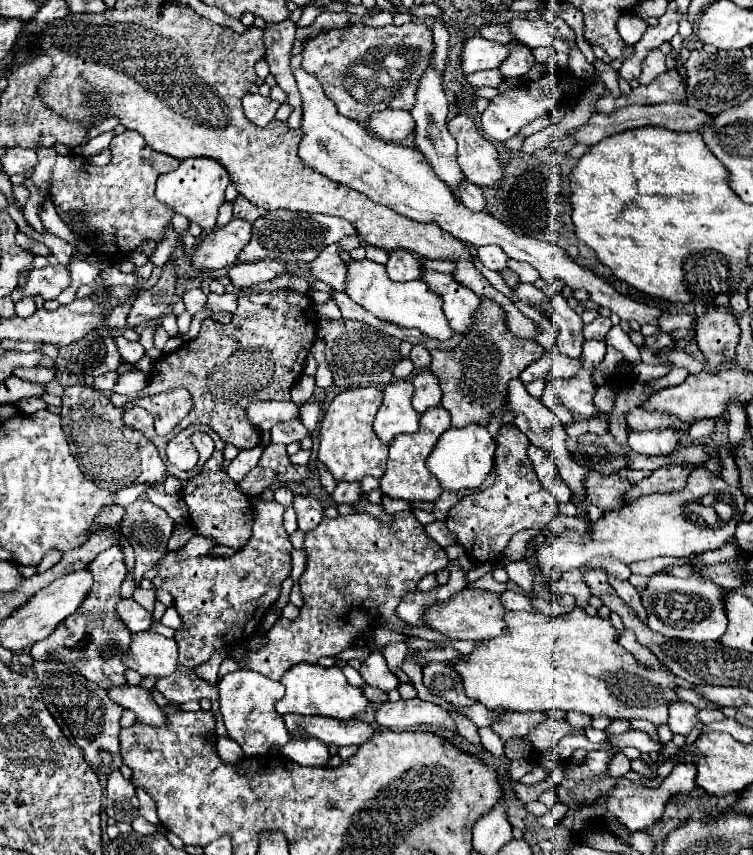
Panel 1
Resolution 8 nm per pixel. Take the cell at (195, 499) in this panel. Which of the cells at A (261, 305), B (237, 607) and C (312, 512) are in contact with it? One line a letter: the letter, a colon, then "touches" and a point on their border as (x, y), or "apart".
A: touches (209, 428)
B: touches (252, 525)
C: apart

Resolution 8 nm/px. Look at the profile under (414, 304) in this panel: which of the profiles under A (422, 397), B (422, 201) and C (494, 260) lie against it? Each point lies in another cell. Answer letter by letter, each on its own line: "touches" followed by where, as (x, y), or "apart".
A: apart
B: apart
C: apart

